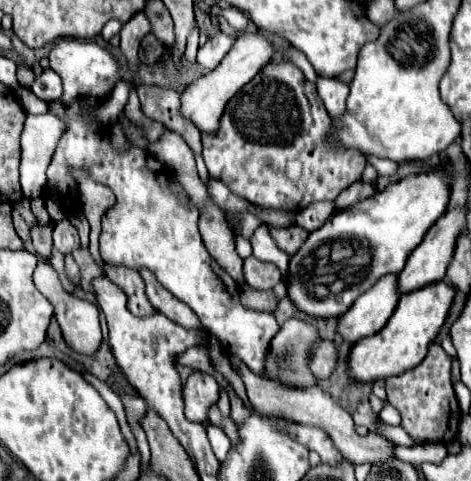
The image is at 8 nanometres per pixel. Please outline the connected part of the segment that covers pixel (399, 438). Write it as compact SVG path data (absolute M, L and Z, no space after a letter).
M379 422L377 432L381 432L387 440L391 440L391 442L395 442L399 446L417 446L417 444L421 444L417 440L411 440L411 436L407 436L407 432L401 426L387 426L387 424Z

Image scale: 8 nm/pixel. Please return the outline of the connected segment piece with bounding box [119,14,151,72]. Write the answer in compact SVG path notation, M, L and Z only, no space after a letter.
M135 14L123 28L121 28L121 50L127 58L129 70L137 70L139 66L139 58L137 58L137 50L139 50L139 42L143 40L145 34L151 32L151 22L147 20L145 14Z

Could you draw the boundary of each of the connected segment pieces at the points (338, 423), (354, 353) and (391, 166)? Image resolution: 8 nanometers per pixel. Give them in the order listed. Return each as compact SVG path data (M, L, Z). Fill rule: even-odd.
M231 356L231 366L233 370L243 378L245 382L245 388L247 388L247 396L249 396L249 402L253 404L253 408L259 412L259 414L265 414L265 416L283 416L283 420L291 420L293 424L307 424L307 426L317 426L317 428L323 428L335 448L339 448L339 452L343 452L343 456L347 460L351 460L353 464L379 464L383 460L389 460L393 458L391 454L391 448L393 444L387 442L385 438L377 436L377 434L367 434L367 436L357 436L355 432L355 426L353 426L353 418L349 416L347 410L343 410L333 398L329 392L325 392L323 388L315 386L315 388L287 388L275 380L263 380L261 376L255 376L247 366L243 366L237 356Z
M443 280L403 294L395 314L389 318L385 328L379 330L375 336L359 340L353 346L349 356L349 374L359 382L385 380L389 376L403 374L415 364L419 364L425 358L429 344L435 340L441 326L445 324L453 298L455 288L451 288L451 284Z
M367 156L367 162L377 170L379 176L387 176L387 174L393 174L397 170L395 162L391 162L391 160L379 160L377 156Z

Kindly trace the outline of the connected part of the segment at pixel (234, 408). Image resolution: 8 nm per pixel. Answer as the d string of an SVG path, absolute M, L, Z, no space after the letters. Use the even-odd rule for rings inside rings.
M227 384L227 392L229 392L229 398L231 398L231 418L235 424L241 422L241 418L247 418L247 414L251 414L251 410L247 410L241 402L241 398L233 392L233 388Z

